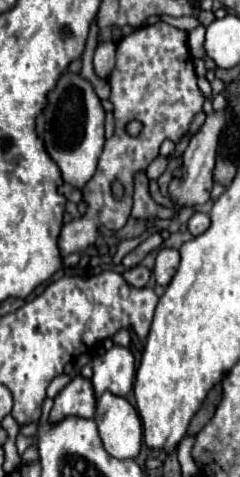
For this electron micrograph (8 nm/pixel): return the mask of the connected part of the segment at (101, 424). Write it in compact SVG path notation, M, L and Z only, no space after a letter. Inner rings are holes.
M110 393L96 405L96 423L106 451L116 459L134 459L142 447L142 423L136 409Z

